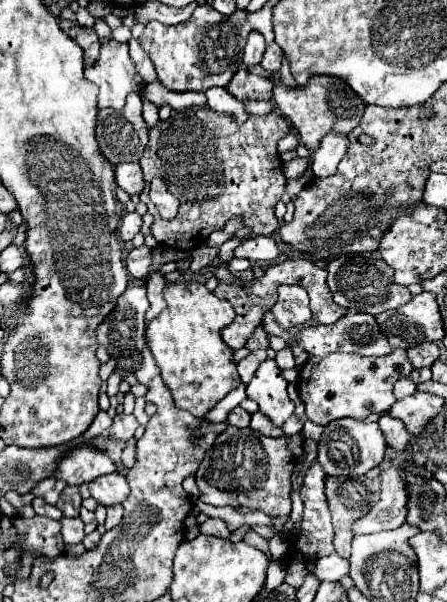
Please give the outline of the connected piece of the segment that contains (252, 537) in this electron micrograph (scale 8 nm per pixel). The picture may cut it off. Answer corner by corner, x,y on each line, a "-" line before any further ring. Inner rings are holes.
254,530
249,531
245,535
244,541
246,541
246,543
251,543
253,546
261,550
268,557
269,564
272,563
273,560
269,551
269,541
261,537

